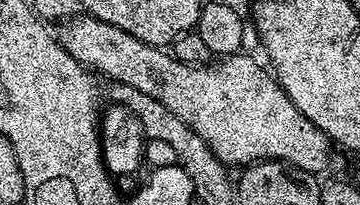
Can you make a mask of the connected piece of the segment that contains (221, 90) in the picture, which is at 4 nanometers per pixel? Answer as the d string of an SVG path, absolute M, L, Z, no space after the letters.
M77 16L67 19L59 27L58 41L60 45L74 56L89 71L97 75L105 74L105 79L122 84L130 84L130 88L138 88L138 92L146 92L146 96L154 96L158 104L166 104L178 120L182 120L218 156L220 161L229 168L243 168L251 166L253 162L287 162L289 166L296 166L299 170L304 170L308 174L317 176L323 175L323 170L327 168L328 161L332 158L333 143L327 134L314 125L286 96L286 92L281 88L279 81L270 76L269 71L259 66L252 58L247 58L244 52L224 56L219 59L217 66L213 64L201 64L191 66L185 62L178 61L167 49L159 46L151 46L134 36L130 32L122 32L122 28L114 28L114 24L106 24L102 20L91 16Z

